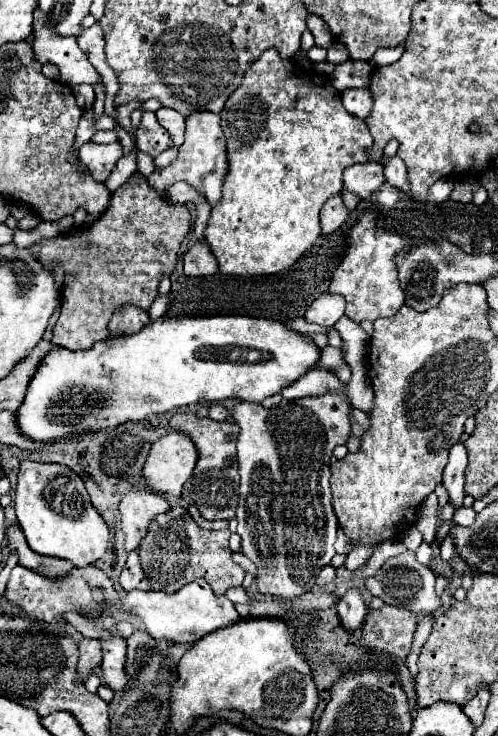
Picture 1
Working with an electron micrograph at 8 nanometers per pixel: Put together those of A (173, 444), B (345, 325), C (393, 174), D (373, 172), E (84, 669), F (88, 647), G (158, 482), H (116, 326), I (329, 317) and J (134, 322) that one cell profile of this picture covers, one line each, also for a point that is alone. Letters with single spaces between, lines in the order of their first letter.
A G
B
C
D
E F
H J
I

